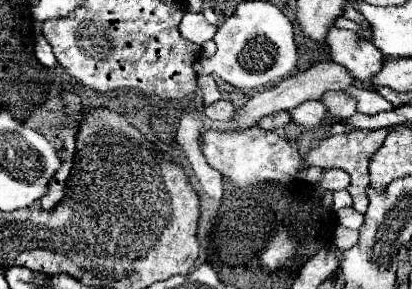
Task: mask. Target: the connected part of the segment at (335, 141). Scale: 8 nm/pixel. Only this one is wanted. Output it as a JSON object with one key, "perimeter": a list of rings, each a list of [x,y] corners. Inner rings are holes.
{"perimeter":[[[354,129],[342,135],[334,135],[328,137],[324,141],[318,143],[318,147],[314,147],[307,154],[306,161],[308,167],[316,166],[320,168],[340,167],[350,175],[350,193],[352,193],[353,207],[364,213],[368,207],[368,195],[366,195],[366,187],[368,187],[368,159],[374,155],[376,149],[380,149],[380,145],[384,143],[386,135],[390,133],[390,129]],[[330,151],[334,151],[336,156],[330,156]]]}

